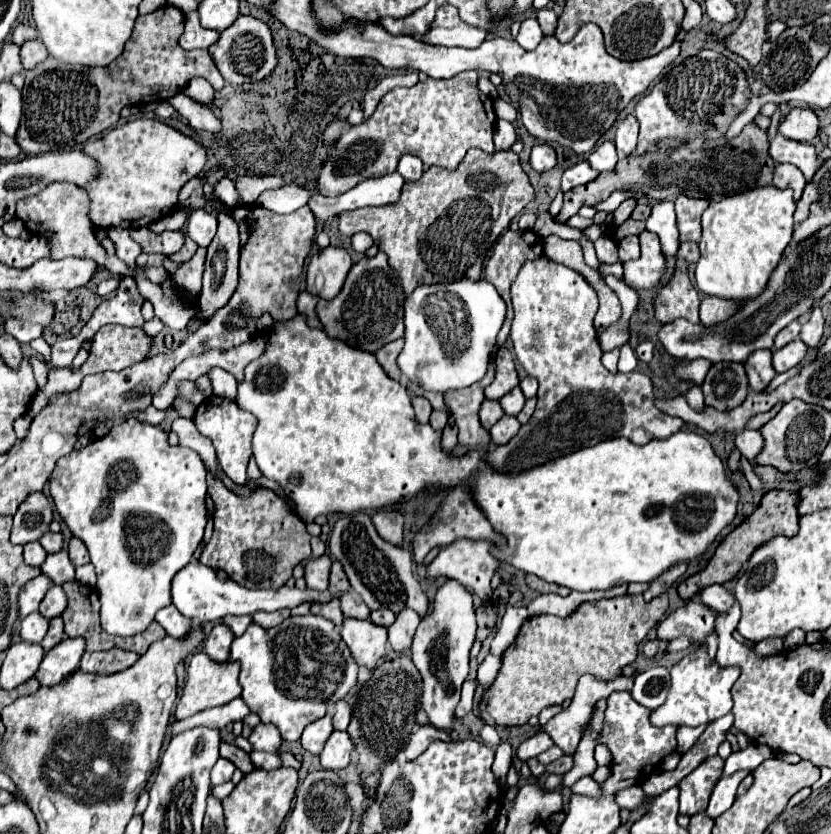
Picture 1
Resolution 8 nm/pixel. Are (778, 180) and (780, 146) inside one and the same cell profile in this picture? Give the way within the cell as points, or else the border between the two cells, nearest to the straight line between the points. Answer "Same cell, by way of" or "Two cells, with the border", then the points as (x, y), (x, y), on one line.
Two cells, with the border (776, 163), (789, 163), (790, 165), (797, 166), (797, 168), (801, 170), (801, 172), (805, 175), (806, 181), (808, 183)

